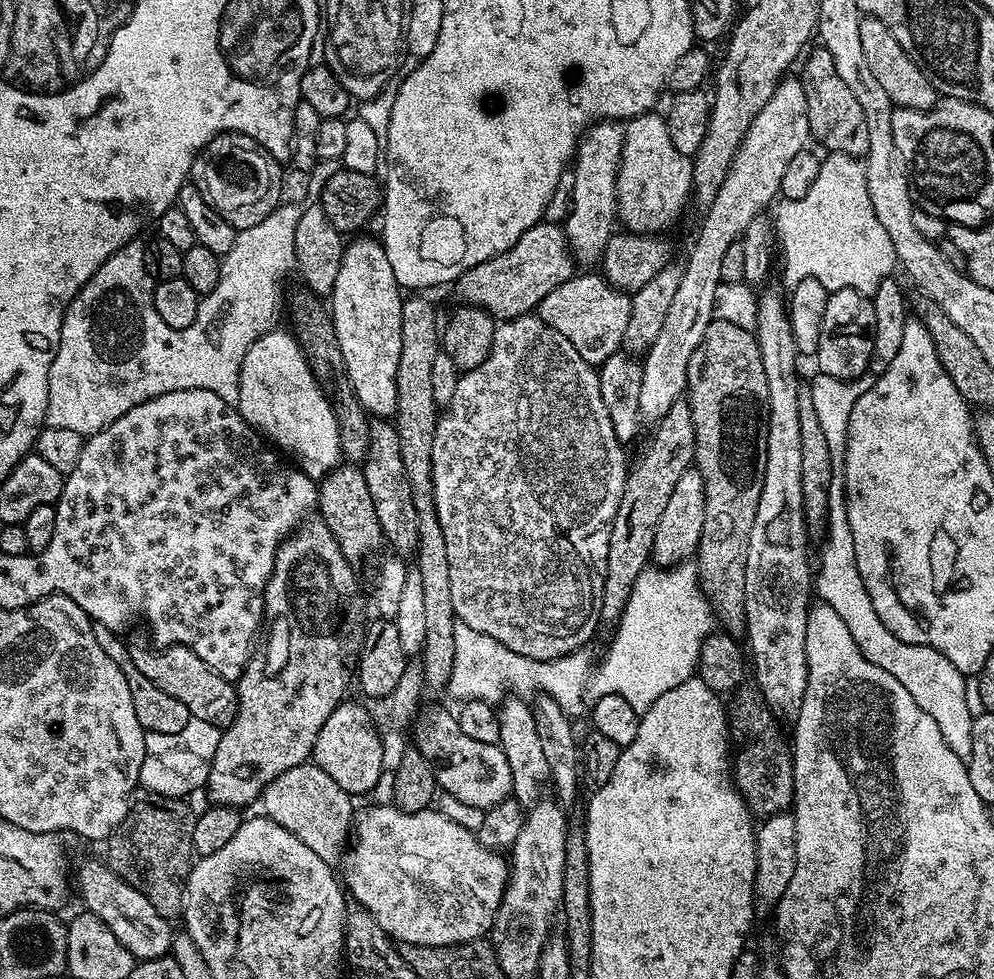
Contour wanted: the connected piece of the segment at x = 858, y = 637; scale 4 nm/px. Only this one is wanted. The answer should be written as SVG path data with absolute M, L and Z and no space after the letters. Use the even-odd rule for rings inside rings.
M834 482L830 486L828 526L822 543L824 544L820 552L820 569L817 567L814 572L815 595L823 603L828 604L834 610L838 610L838 618L842 618L842 622L846 622L846 627L850 630L850 634L854 636L854 642L860 653L870 662L874 662L874 666L882 666L882 670L886 670L886 674L894 674L894 678L898 678L898 682L902 682L902 686L906 686L906 690L910 690L914 702L918 702L918 706L922 706L922 710L926 710L926 714L930 714L930 718L934 718L934 722L938 722L938 730L942 730L942 738L946 738L950 750L954 750L954 754L958 754L958 758L968 761L972 753L974 711L972 712L971 706L968 705L970 688L969 685L968 688L964 685L966 677L941 652L921 644L902 642L884 625L882 618L878 618L878 614L874 610L874 602L870 602L870 594L866 594L862 574L858 574L858 562L854 558L854 534L850 531L850 522L844 505L844 486L840 482Z

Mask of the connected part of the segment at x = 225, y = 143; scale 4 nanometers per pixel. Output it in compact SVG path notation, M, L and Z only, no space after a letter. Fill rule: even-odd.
M222 132L194 158L190 183L239 230L262 222L282 203L280 179L284 172L280 168L281 161L269 156L254 138L241 132Z

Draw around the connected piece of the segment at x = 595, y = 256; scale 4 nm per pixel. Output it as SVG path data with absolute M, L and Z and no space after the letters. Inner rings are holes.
M597 120L587 128L576 146L574 163L570 168L570 211L562 221L568 247L577 261L584 264L601 263L606 242L614 235L618 224L616 210L616 179L624 145L624 124L619 120Z

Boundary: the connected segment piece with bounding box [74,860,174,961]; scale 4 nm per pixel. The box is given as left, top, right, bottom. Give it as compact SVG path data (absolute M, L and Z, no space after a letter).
M88 860L80 869L74 872L74 888L80 891L80 900L87 911L93 912L100 921L130 950L137 961L153 960L159 956L166 956L172 950L174 928L171 928L169 917L158 914L154 906L144 895L138 894L134 886L127 884L114 870L108 868L107 863Z

